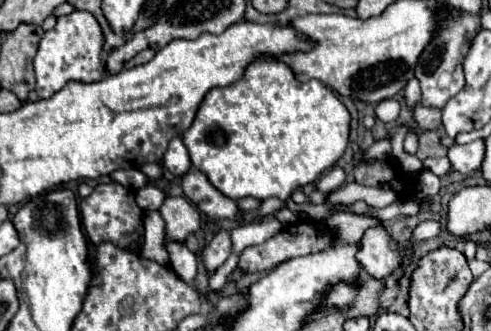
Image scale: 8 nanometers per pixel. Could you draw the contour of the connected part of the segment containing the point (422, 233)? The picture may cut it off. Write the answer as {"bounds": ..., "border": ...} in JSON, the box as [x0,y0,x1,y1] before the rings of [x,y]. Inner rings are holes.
{"bounds":[409,219,441,245],"border":[[[427,219],[427,221],[423,221],[421,225],[415,227],[415,231],[413,231],[411,239],[409,239],[409,245],[431,239],[431,237],[437,237],[439,233],[441,233],[441,223],[435,221],[435,219]]]}

